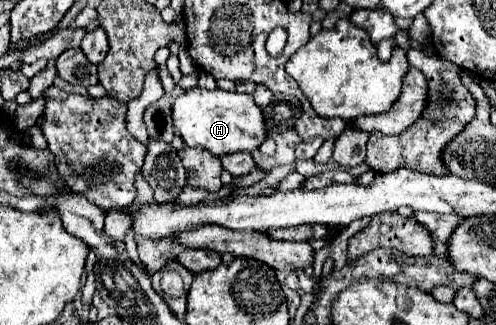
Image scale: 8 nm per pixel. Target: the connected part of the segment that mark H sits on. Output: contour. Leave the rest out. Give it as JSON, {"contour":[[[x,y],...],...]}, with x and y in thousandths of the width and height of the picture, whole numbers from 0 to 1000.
{"contour":[[[395,265],[363,289],[347,320],[347,375],[375,449],[407,449],[431,480],[508,468],[532,425],[540,425],[528,338],[516,326],[508,295],[456,283],[444,271],[407,277]]]}

